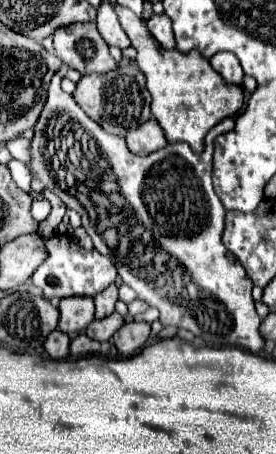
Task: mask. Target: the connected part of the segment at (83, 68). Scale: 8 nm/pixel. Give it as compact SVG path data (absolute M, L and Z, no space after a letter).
M93 22L59 28L53 34L53 46L55 56L61 58L67 68L81 74L105 74L117 68L117 62L109 54L109 46Z

